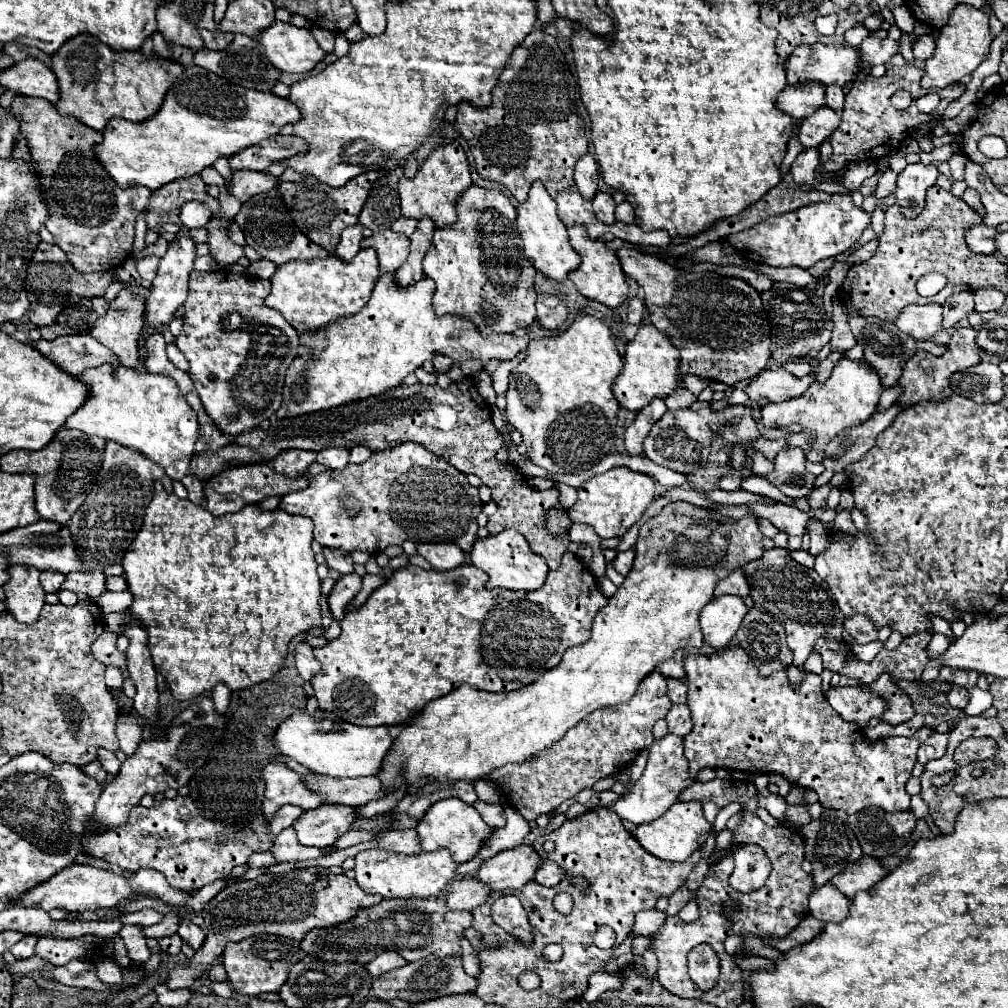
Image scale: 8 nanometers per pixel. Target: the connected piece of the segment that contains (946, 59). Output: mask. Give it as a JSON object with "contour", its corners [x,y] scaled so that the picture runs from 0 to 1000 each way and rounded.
{"contour":[[[952,3],[938,27],[933,29],[933,35],[929,37],[929,49],[923,59],[917,61],[917,76],[915,76],[915,86],[917,88],[931,88],[931,86],[940,86],[944,82],[950,82],[956,74],[962,74],[982,53],[982,43],[984,35],[980,29],[980,15],[974,9],[966,9],[958,3]]]}

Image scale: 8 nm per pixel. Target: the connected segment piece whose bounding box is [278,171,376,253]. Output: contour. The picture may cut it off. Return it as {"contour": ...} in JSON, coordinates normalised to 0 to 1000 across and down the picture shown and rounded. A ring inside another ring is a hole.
{"contour":[[[365,170],[365,172],[359,172],[359,174],[351,176],[341,186],[331,188],[331,186],[325,186],[325,184],[313,180],[312,176],[304,176],[304,178],[296,180],[296,182],[280,180],[276,184],[276,189],[278,189],[278,193],[280,193],[292,221],[298,225],[298,229],[302,233],[306,233],[312,241],[321,245],[325,251],[331,251],[337,231],[343,225],[355,221],[355,213],[359,209],[359,203],[361,203],[365,191],[367,191],[367,186],[369,186],[371,180],[373,180],[373,170]],[[319,197],[325,197],[329,201],[321,201]]]}

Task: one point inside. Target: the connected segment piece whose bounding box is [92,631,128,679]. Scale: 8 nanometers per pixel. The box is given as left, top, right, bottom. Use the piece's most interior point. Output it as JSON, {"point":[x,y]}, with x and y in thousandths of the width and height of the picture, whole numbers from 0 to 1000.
{"point":[103,644]}

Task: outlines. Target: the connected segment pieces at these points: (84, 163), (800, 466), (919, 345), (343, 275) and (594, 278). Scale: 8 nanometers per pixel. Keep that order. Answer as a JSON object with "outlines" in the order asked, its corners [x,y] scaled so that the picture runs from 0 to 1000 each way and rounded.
{"outlines":[[[[16,94],[12,106],[20,116],[20,130],[28,138],[42,176],[44,195],[50,201],[46,227],[54,233],[56,243],[79,271],[109,269],[123,261],[131,253],[135,213],[145,205],[149,189],[117,188],[91,152],[91,144],[101,140],[99,130],[81,124],[79,118],[60,114],[46,98]]],[[[784,443],[772,449],[768,465],[760,475],[782,493],[802,493],[810,473],[798,463],[798,449],[792,443]]],[[[843,314],[843,326],[849,334],[849,338],[857,344],[857,356],[871,368],[875,382],[877,384],[885,384],[889,380],[889,376],[895,370],[895,362],[907,352],[907,348],[923,348],[925,352],[935,352],[935,342],[929,342],[925,338],[911,338],[899,330],[895,330],[887,320],[875,318],[875,316],[867,316],[867,314]]],[[[369,245],[357,247],[349,259],[339,259],[331,253],[310,259],[288,259],[278,263],[270,273],[270,289],[262,301],[282,313],[282,316],[296,328],[315,326],[333,314],[345,314],[357,309],[367,297],[371,281],[375,277],[375,255]]],[[[563,225],[563,233],[565,233],[565,241],[567,245],[575,251],[577,261],[573,267],[569,267],[563,275],[567,277],[567,281],[571,283],[571,287],[583,295],[583,297],[591,297],[603,305],[613,305],[621,295],[623,295],[623,283],[621,283],[621,273],[615,265],[613,253],[601,245],[601,241],[597,237],[585,237],[581,235],[581,227],[579,225]]]]}

